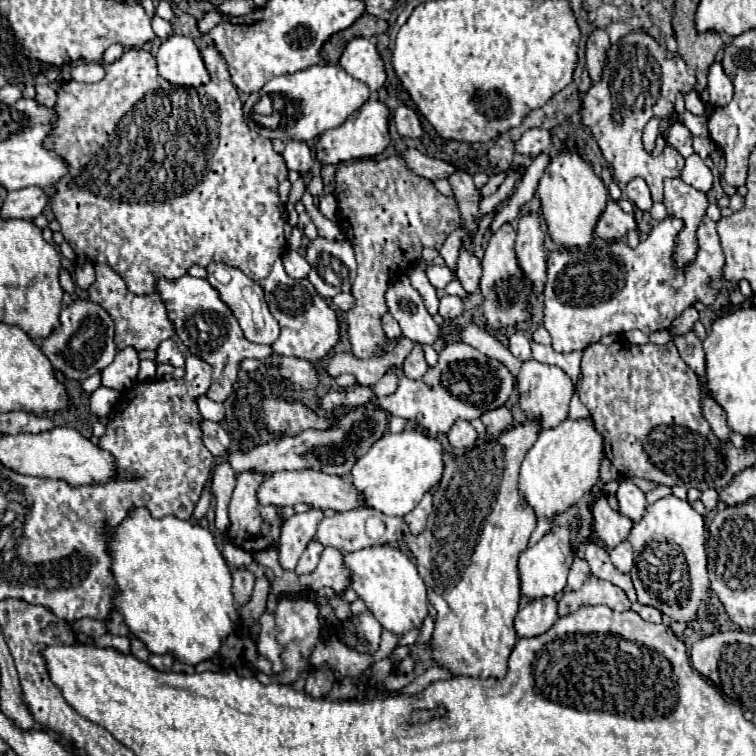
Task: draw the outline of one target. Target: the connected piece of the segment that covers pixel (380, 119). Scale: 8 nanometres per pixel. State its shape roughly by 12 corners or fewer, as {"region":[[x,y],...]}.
{"region":[[367,100],[319,136],[317,160],[375,158],[391,142],[389,108]]}

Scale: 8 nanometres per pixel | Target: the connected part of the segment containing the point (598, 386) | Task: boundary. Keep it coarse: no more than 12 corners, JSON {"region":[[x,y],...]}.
{"region":[[665,346],[585,348],[579,398],[629,478],[721,490],[755,464]]}

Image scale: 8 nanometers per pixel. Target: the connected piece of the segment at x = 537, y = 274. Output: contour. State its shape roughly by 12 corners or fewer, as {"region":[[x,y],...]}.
{"region":[[537,212],[519,218],[515,252],[535,294],[547,280]]}

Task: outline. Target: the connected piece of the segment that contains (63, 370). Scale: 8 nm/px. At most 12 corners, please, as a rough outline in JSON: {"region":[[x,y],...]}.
{"region":[[79,298],[41,346],[65,378],[85,380],[117,354],[115,322]]}

